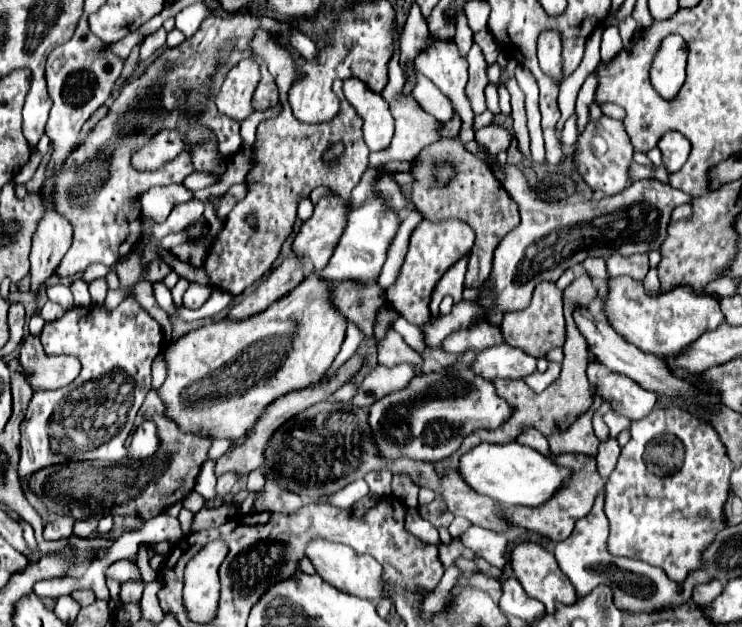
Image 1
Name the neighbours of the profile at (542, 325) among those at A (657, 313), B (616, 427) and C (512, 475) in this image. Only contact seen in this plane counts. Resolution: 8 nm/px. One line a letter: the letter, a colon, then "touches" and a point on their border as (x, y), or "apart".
A: apart
B: apart
C: apart

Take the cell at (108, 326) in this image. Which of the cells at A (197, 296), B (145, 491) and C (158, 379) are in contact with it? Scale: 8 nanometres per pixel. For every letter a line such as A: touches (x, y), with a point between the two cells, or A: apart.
A: apart
B: touches (80, 460)
C: touches (151, 368)

